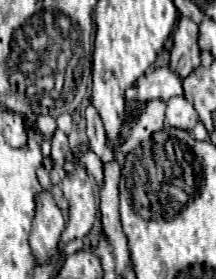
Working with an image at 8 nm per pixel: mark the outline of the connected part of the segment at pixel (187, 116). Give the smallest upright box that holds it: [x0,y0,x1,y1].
[164,96,198,132]

